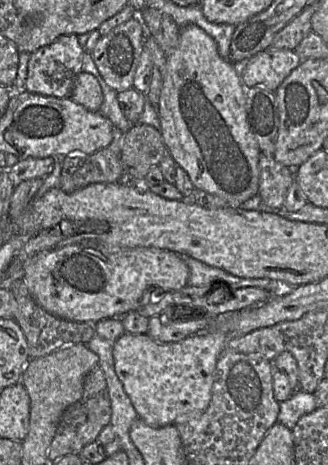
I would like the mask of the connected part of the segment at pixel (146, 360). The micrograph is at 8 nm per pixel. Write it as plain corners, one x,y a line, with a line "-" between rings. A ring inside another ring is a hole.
205,331
181,342
164,344
148,335
124,333
113,345
114,369
138,417
159,428
177,419
199,417
208,408
217,360
225,351
231,334

